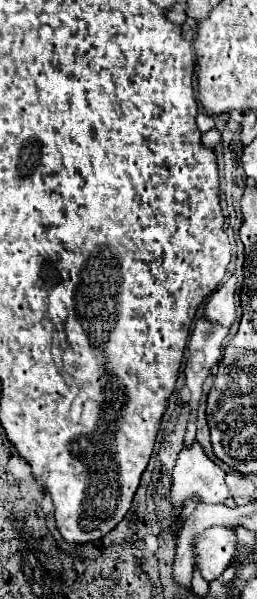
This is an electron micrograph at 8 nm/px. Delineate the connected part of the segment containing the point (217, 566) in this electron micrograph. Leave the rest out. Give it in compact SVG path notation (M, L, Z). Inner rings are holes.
M213 526L195 538L195 550L195 564L201 568L203 578L213 582L231 564L233 552L237 552L237 536L231 528Z

